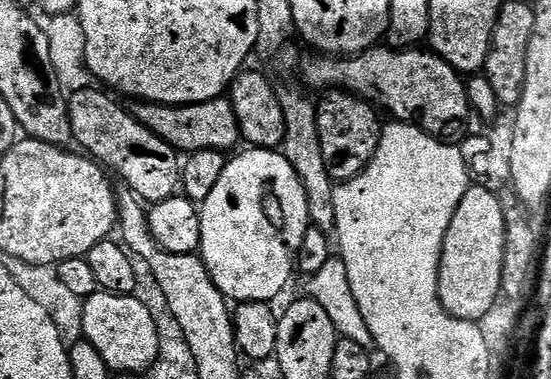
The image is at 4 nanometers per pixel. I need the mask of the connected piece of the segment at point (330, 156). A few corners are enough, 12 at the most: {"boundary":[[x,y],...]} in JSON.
{"boundary":[[357,94],[317,103],[320,148],[337,184],[364,172],[384,122]]}

